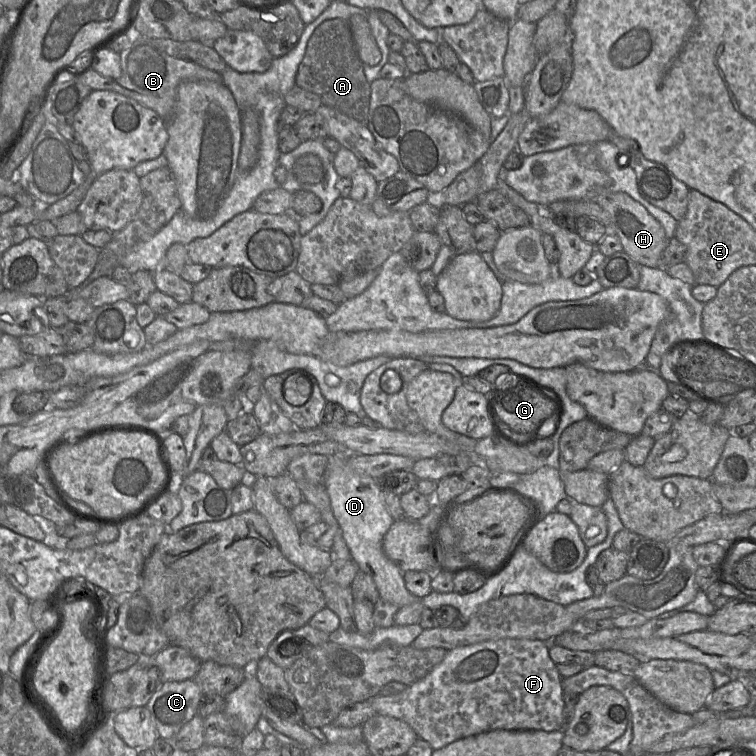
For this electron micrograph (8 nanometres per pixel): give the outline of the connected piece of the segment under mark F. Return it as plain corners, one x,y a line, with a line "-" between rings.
502,638
455,647
448,650
444,659
424,678
408,685
404,691
394,695
375,695
368,700
376,711
376,714
391,716
406,722
416,732
417,736
427,741
434,750
443,748
458,739
492,730
543,730
546,732
561,730
565,727
563,678
559,674
556,664
549,656
549,649
549,643
545,643
542,640
524,638

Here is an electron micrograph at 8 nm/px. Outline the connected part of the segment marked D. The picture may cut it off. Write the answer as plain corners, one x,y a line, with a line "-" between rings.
337,452
328,458
324,473
324,486
331,502
334,517
350,550
352,560
361,571
373,578
380,599
399,608
420,600
407,590
403,578
404,572
383,551
383,538
395,520
386,509
382,489
378,481
352,470
348,465
347,453

